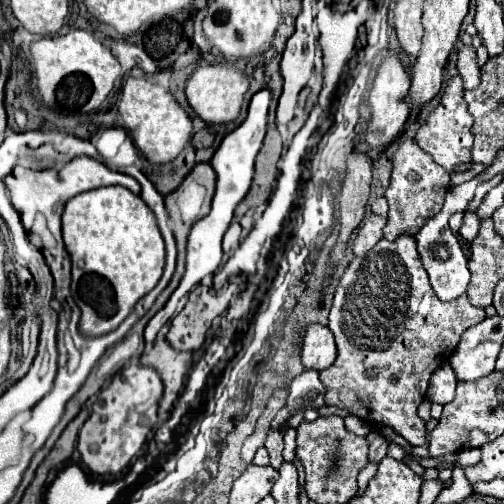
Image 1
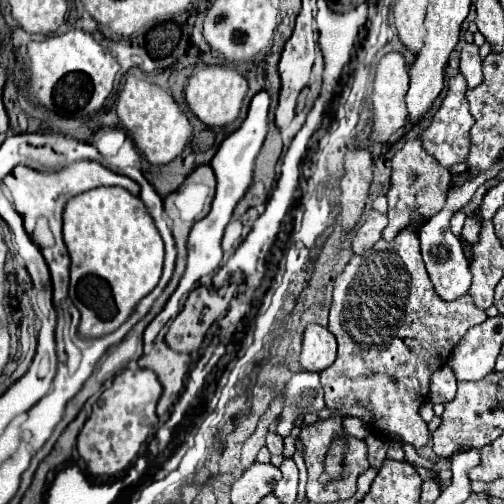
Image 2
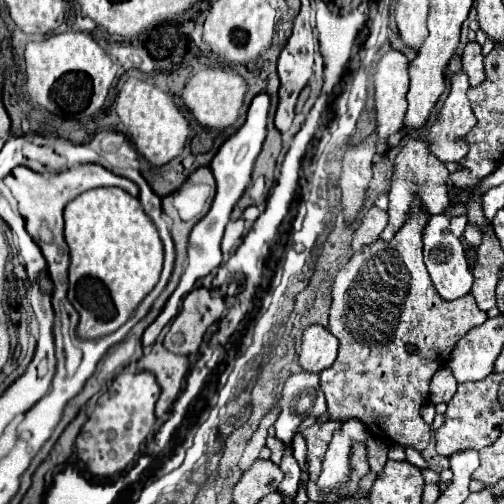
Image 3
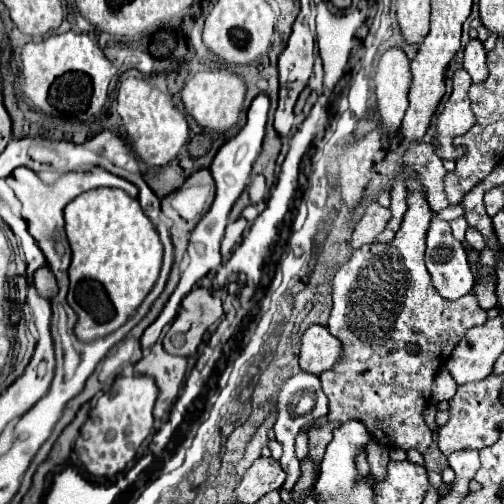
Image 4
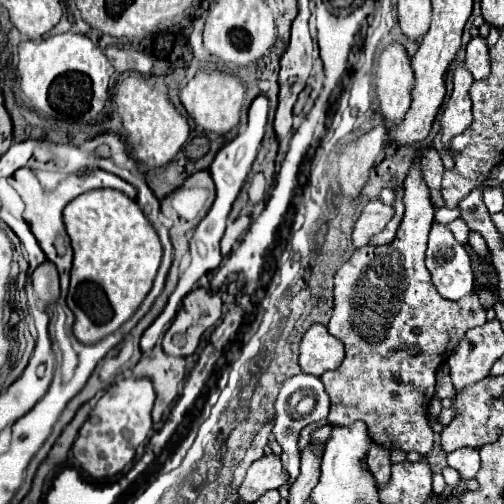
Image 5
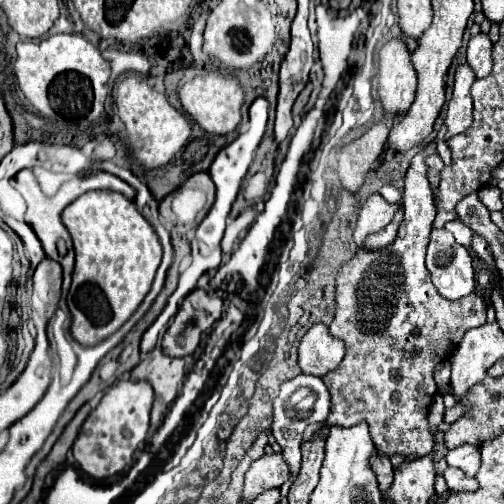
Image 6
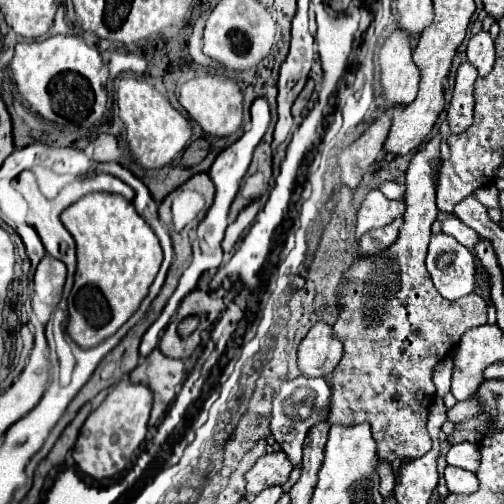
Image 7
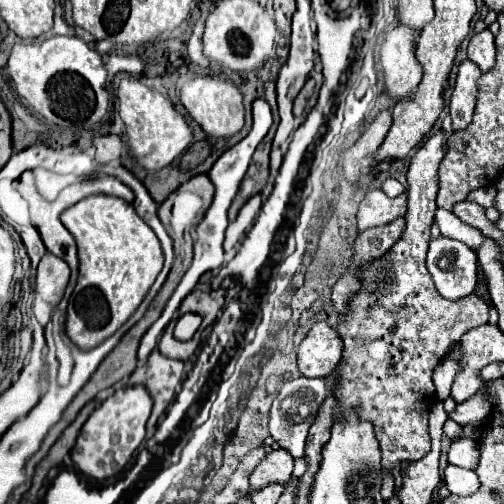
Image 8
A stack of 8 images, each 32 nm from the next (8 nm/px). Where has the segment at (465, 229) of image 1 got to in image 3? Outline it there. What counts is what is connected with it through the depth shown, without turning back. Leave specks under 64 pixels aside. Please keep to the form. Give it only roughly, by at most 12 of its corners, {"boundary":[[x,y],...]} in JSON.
{"boundary":[[472,224],[466,226],[464,238],[472,248],[482,244],[482,232]]}

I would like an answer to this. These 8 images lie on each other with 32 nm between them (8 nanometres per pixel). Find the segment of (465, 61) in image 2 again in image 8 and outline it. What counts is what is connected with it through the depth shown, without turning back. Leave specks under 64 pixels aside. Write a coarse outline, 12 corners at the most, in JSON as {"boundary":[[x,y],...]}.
{"boundary":[[488,28],[470,38],[468,56],[482,72],[496,60]]}

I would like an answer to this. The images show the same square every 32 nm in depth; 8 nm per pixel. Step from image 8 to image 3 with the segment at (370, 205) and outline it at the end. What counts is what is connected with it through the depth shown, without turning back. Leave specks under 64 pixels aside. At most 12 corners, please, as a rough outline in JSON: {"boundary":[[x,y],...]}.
{"boundary":[[370,206],[352,236],[352,248],[376,242],[388,212]]}

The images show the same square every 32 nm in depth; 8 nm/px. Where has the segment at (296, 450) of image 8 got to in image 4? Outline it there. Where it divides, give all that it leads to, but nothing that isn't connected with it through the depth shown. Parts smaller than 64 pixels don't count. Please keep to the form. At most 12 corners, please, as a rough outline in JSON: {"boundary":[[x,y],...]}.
{"boundary":[[308,372],[280,390],[274,434],[290,492],[300,476],[294,448],[304,424],[328,414],[320,378]]}

